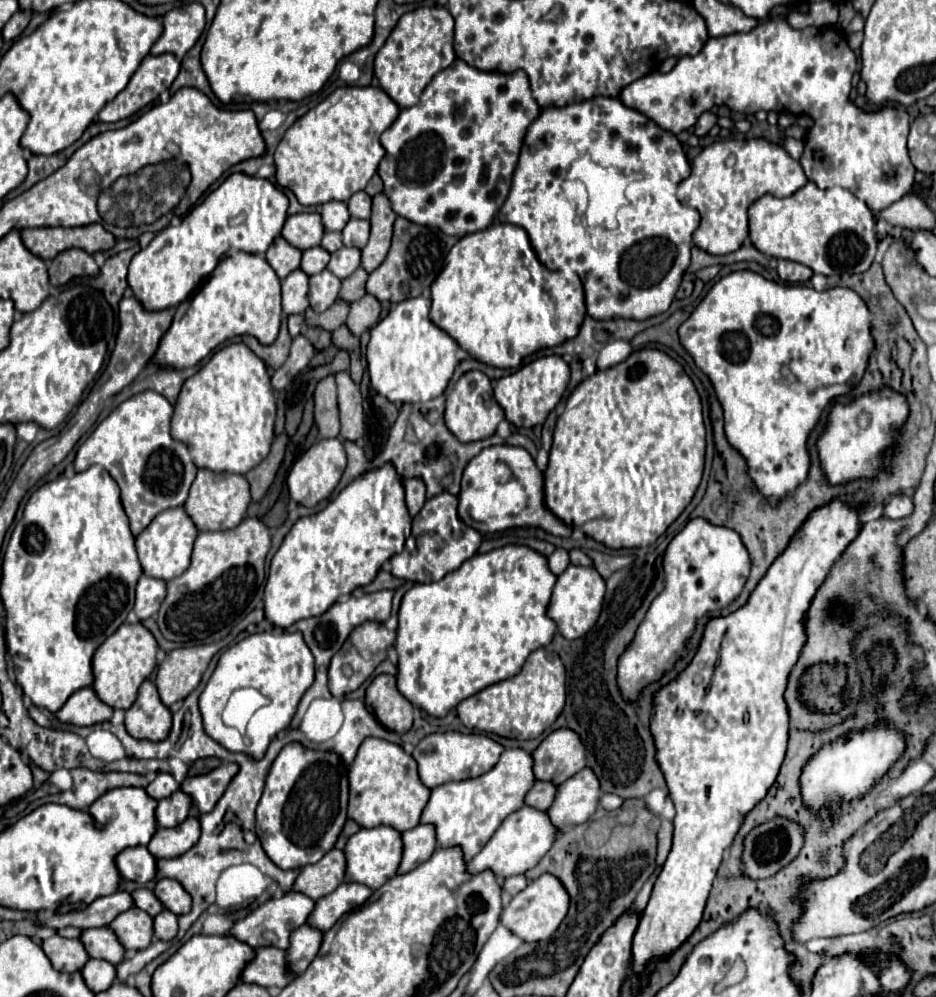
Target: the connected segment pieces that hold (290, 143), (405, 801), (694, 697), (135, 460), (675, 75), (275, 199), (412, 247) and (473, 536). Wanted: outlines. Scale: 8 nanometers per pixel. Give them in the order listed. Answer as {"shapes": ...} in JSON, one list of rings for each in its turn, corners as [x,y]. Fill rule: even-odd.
{"shapes":[[[[342,86],[336,88],[326,100],[308,110],[302,118],[298,118],[284,138],[280,140],[274,160],[276,160],[276,182],[282,188],[290,188],[298,202],[304,206],[318,206],[328,200],[346,202],[354,192],[364,190],[370,178],[376,174],[380,160],[384,158],[384,148],[380,144],[380,134],[396,120],[400,108],[398,104],[382,90],[374,86]]],[[[368,738],[362,742],[356,760],[348,772],[350,778],[350,804],[348,818],[356,820],[362,828],[392,826],[406,832],[420,824],[420,816],[430,798],[430,788],[422,784],[418,776],[416,760],[406,754],[398,744],[380,738]]],[[[830,502],[828,506],[814,510],[784,554],[776,558],[768,574],[754,588],[748,602],[728,616],[710,618],[690,664],[654,694],[652,738],[656,744],[656,762],[666,778],[670,798],[674,800],[676,818],[672,850],[656,878],[632,942],[632,972],[640,980],[648,978],[650,966],[656,964],[660,956],[676,952],[676,948],[680,948],[680,944],[684,944],[684,940],[688,940],[688,936],[696,930],[724,850],[732,844],[742,824],[742,816],[766,796],[778,776],[788,742],[788,708],[784,702],[784,688],[786,678],[798,660],[800,648],[806,642],[802,626],[804,614],[818,586],[828,576],[834,560],[842,554],[858,530],[858,514],[842,502]],[[706,714],[716,718],[714,730],[704,728]]],[[[140,392],[104,418],[76,452],[76,472],[100,464],[118,482],[122,490],[122,506],[130,518],[130,530],[134,536],[140,536],[156,514],[182,506],[198,472],[186,444],[174,440],[170,434],[172,412],[172,404],[158,392]]],[[[774,18],[746,34],[710,38],[708,44],[704,44],[704,48],[696,56],[680,58],[668,74],[652,72],[626,86],[620,94],[620,100],[626,106],[658,122],[660,128],[670,130],[674,134],[694,126],[698,116],[710,110],[712,104],[726,104],[730,110],[740,114],[774,110],[810,116],[814,120],[814,132],[806,136],[804,154],[800,158],[800,166],[806,178],[818,188],[846,188],[854,196],[864,200],[872,212],[878,212],[912,192],[916,168],[908,156],[906,146],[906,138],[910,132],[910,116],[904,106],[882,106],[874,112],[860,110],[850,100],[854,70],[856,54],[848,46],[846,34],[840,28],[836,30],[834,26],[806,26],[802,30],[796,30],[788,24],[786,18]]],[[[244,172],[230,174],[202,204],[194,206],[178,226],[168,225],[140,250],[128,270],[128,284],[146,310],[174,308],[212,274],[216,264],[236,252],[264,254],[282,232],[288,212],[286,194],[266,178]]],[[[402,216],[396,218],[392,248],[384,264],[380,264],[380,268],[376,268],[368,276],[366,290],[374,294],[380,302],[402,302],[406,298],[420,296],[422,290],[428,288],[436,280],[440,270],[444,268],[444,260],[452,244],[456,244],[458,240],[460,236],[444,236],[444,232],[440,232],[438,228],[412,224],[410,220],[404,220]]],[[[442,492],[426,500],[424,508],[414,516],[412,534],[406,540],[404,550],[390,560],[392,574],[396,578],[404,578],[410,582],[422,582],[422,584],[430,580],[440,580],[448,572],[454,572],[456,568],[460,568],[464,560],[476,554],[480,546],[480,534],[464,526],[464,522],[458,518],[456,508],[458,508],[458,498],[452,496],[450,492]]]]}

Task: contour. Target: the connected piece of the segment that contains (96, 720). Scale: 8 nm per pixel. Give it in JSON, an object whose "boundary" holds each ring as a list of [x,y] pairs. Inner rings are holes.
{"boundary":[[[82,688],[74,692],[68,702],[56,712],[60,722],[76,724],[76,726],[94,726],[108,722],[114,714],[114,708],[98,698],[94,688]]]}

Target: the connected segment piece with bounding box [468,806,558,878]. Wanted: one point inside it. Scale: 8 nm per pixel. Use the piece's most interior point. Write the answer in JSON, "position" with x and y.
{"position":[525,836]}

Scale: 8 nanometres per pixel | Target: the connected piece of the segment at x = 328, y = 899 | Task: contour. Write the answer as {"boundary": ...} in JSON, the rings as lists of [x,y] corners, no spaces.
{"boundary":[[[344,882],[332,894],[328,894],[316,902],[314,912],[308,918],[308,924],[326,932],[328,928],[332,928],[332,924],[336,924],[336,920],[340,920],[340,916],[344,916],[344,914],[352,912],[352,908],[358,908],[360,904],[364,904],[364,900],[368,900],[368,896],[372,896],[372,890],[368,886],[358,884],[358,882]]]}

